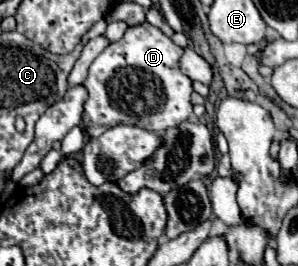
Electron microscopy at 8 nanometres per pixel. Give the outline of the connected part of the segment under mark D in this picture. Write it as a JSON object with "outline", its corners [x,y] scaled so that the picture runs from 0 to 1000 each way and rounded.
{"outline":[[[470,86],[450,102],[430,102],[416,139],[403,154],[369,162],[302,244],[295,289],[282,305],[282,327],[295,342],[295,372],[282,395],[282,440],[275,440],[275,485],[295,500],[295,515],[329,515],[356,485],[389,470],[456,470],[517,500],[550,500],[564,477],[591,477],[611,455],[638,447],[644,432],[644,305],[604,267],[597,222],[604,222],[611,177],[584,169],[530,102],[503,86]]]}

